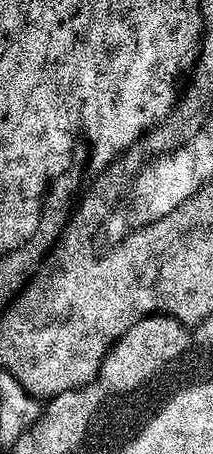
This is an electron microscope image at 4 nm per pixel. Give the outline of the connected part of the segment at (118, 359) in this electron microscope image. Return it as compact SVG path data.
M150 316L129 330L126 335L120 337L119 343L109 352L109 360L105 368L114 372L114 384L116 384L116 396L126 396L142 389L156 376L160 377L168 370L172 358L186 349L188 346L188 334L176 324L171 322L168 316Z

